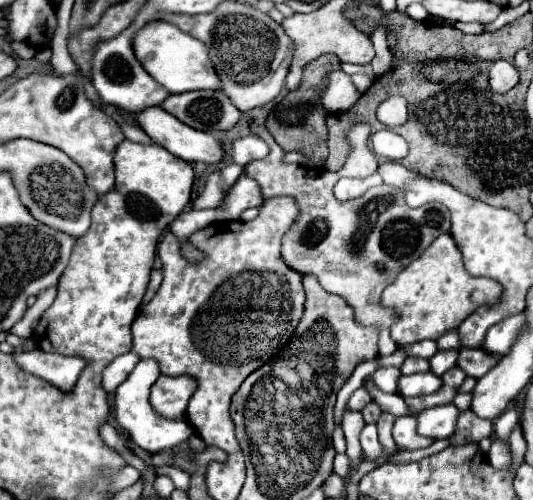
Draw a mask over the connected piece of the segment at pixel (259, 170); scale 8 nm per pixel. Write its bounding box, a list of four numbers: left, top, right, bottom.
[245,121,449,355]

